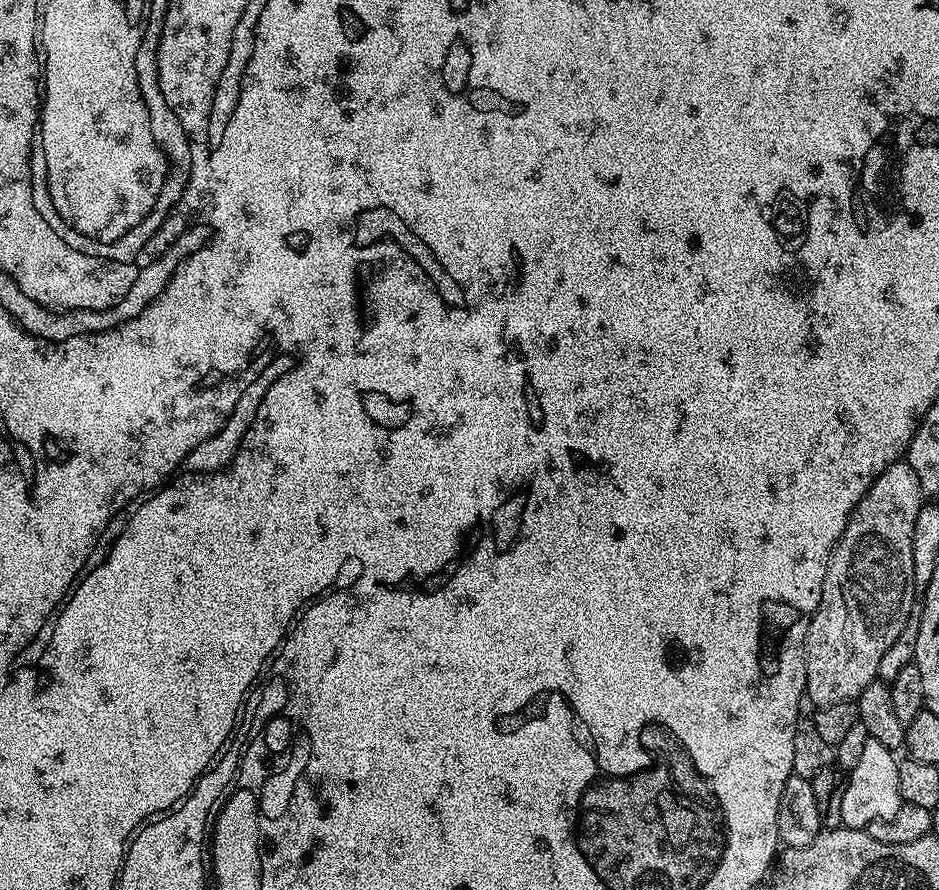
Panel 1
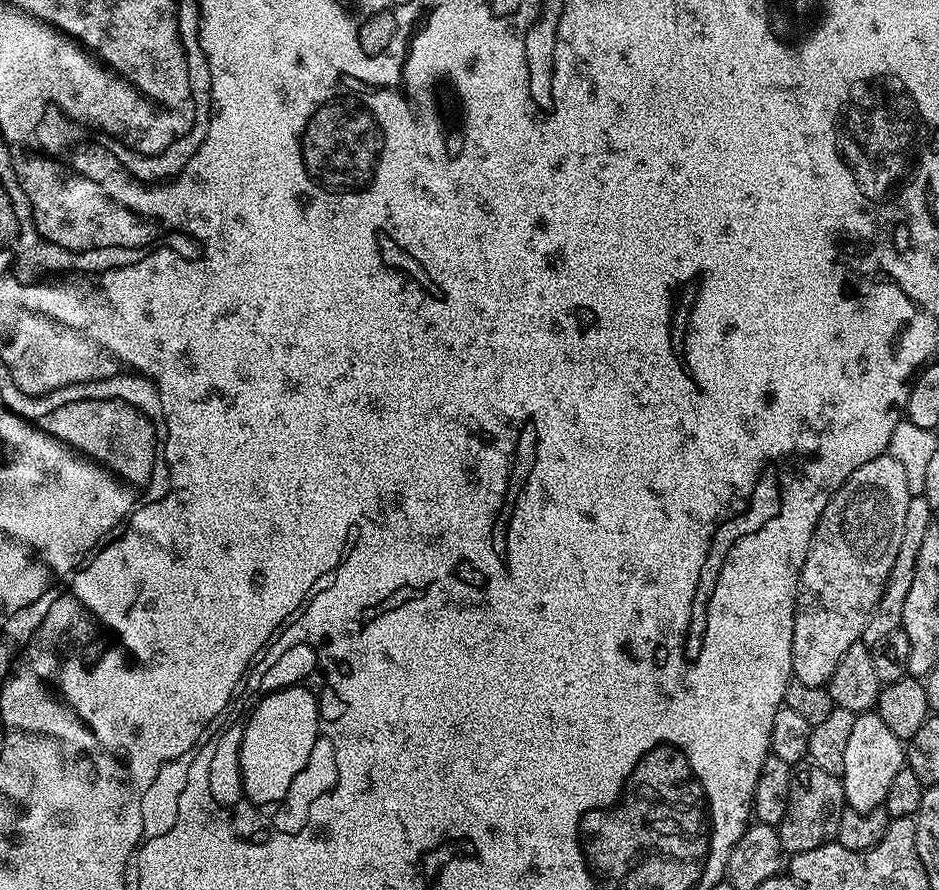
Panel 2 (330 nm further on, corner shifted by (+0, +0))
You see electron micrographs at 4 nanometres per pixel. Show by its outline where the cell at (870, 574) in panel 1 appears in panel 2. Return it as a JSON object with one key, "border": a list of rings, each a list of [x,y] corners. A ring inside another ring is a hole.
{"border":[[[885,454],[866,462],[862,466],[858,466],[858,470],[854,470],[854,474],[850,474],[848,481],[830,498],[826,510],[822,510],[822,518],[818,518],[818,526],[810,538],[810,550],[806,554],[806,562],[800,571],[800,587],[796,594],[796,613],[794,614],[792,675],[795,679],[801,680],[806,686],[825,687],[829,678],[834,674],[838,662],[842,662],[842,654],[846,654],[846,650],[850,650],[850,646],[861,643],[860,635],[862,630],[866,630],[866,622],[870,622],[870,614],[874,610],[874,606],[878,606],[878,602],[882,598],[884,587],[890,578],[890,570],[894,570],[894,558],[898,558],[898,546],[902,546],[902,534],[906,530],[906,506],[910,506],[912,498],[912,494],[907,490],[906,472],[903,470],[901,463],[889,454]]]}

